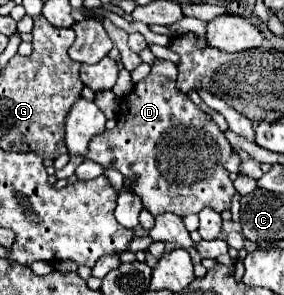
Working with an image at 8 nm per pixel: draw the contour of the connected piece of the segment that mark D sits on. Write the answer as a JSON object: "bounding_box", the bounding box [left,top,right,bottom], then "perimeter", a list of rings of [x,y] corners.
{"bounding_box":[87,59,235,217],"perimeter":[[[155,59],[151,65],[151,73],[135,83],[133,91],[121,101],[121,117],[117,117],[117,125],[111,131],[103,131],[89,141],[87,157],[107,169],[121,171],[125,177],[125,187],[139,195],[143,207],[151,215],[163,215],[167,211],[177,213],[179,217],[187,217],[191,213],[199,213],[203,207],[211,207],[217,213],[231,207],[231,197],[235,195],[233,181],[229,179],[229,171],[225,169],[225,161],[231,157],[233,149],[219,131],[217,123],[201,111],[187,95],[177,91],[177,65],[165,59]]]}

